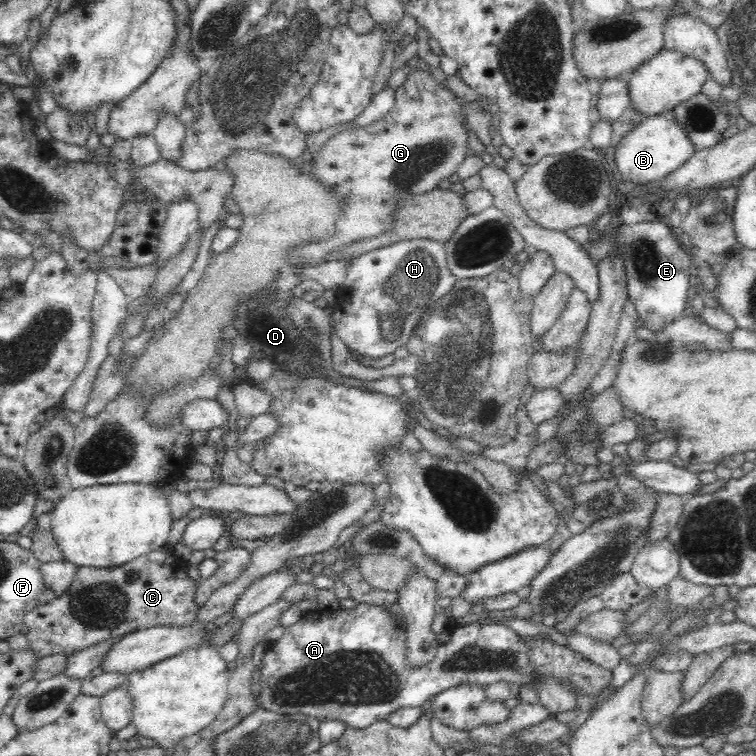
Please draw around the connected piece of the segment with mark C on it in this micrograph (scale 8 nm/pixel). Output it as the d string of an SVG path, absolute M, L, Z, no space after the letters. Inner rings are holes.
M164 546L116 567L78 566L74 580L70 582L66 592L26 613L25 624L28 632L25 635L30 644L30 650L38 658L58 656L58 654L68 656L102 643L103 640L122 637L143 628L192 624L196 621L196 612L199 608L194 603L194 594L196 594L199 583L186 575L188 566L187 559L179 557L172 550L165 549ZM130 570L138 572L138 579L135 582L126 579L126 574Z

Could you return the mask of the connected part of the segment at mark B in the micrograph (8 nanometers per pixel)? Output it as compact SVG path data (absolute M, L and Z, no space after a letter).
M672 113L644 117L638 126L626 132L615 146L614 160L624 181L636 186L654 185L662 178L670 175L676 168L682 167L690 154L694 154L694 145L686 137L684 129L674 121Z

